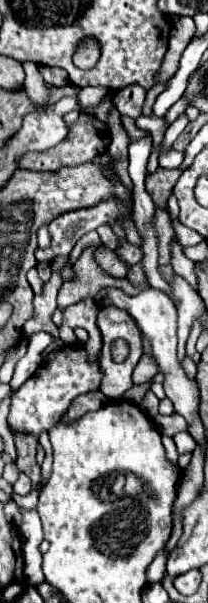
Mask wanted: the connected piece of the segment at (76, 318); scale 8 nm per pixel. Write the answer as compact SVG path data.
M85 298L73 306L67 306L63 310L63 324L59 326L59 338L63 342L75 342L73 330L77 326L85 328L89 332L89 340L85 343L87 354L99 354L101 350L101 332L97 326L97 304L93 298Z

